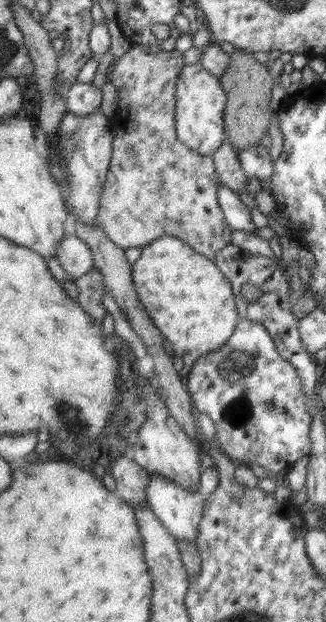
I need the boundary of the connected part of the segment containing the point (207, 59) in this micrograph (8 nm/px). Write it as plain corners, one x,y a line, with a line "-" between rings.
197,16
197,20
201,23
199,30
191,37
193,45
202,51
198,64
212,73
215,77
220,78
227,69
230,54
225,52
216,42
207,42
207,27
203,23
203,16

